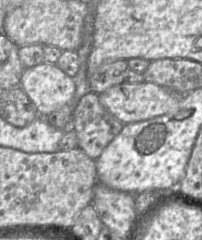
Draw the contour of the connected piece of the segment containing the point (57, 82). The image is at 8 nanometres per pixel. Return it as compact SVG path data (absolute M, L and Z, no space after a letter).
M47 63L25 68L19 85L35 105L39 117L46 117L66 104L75 103L76 84L73 77L63 72L56 63Z

